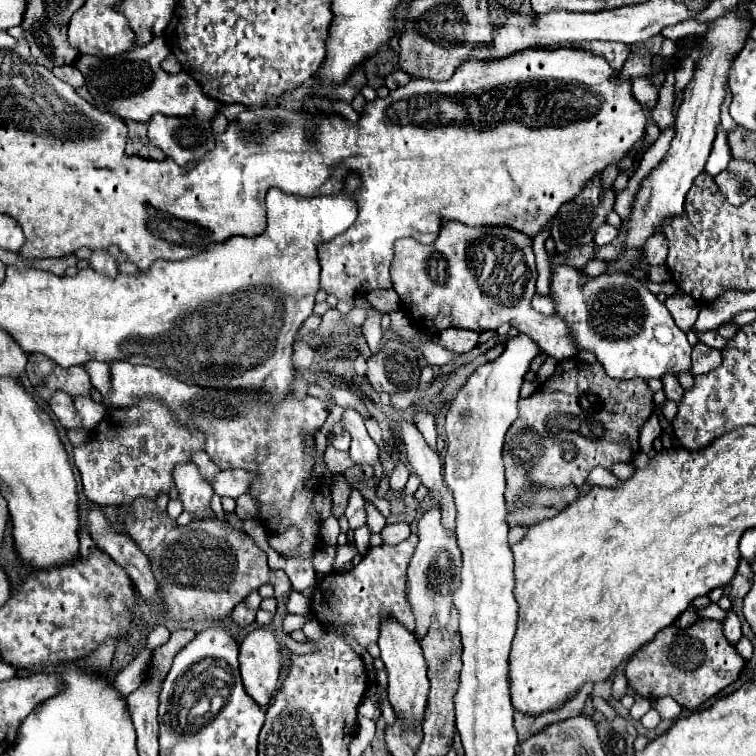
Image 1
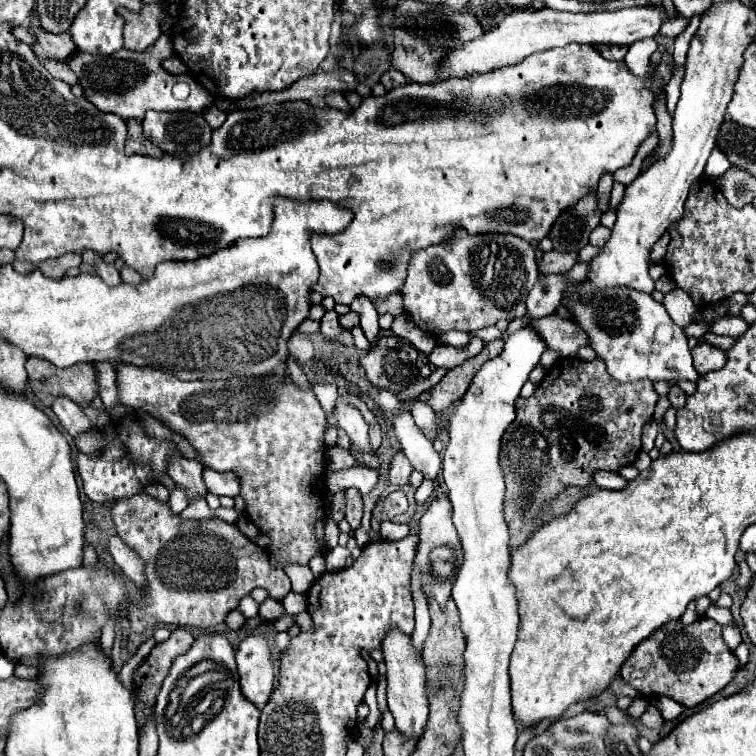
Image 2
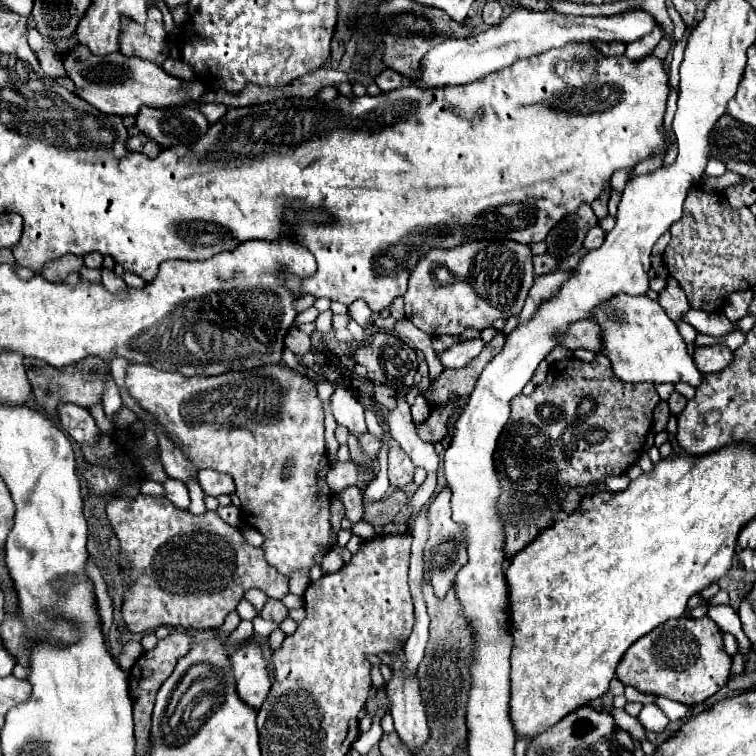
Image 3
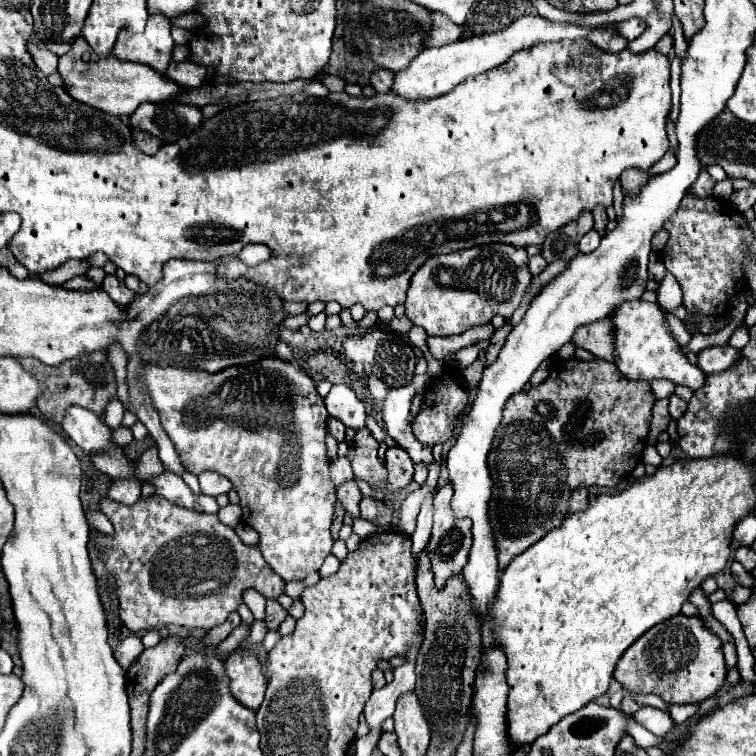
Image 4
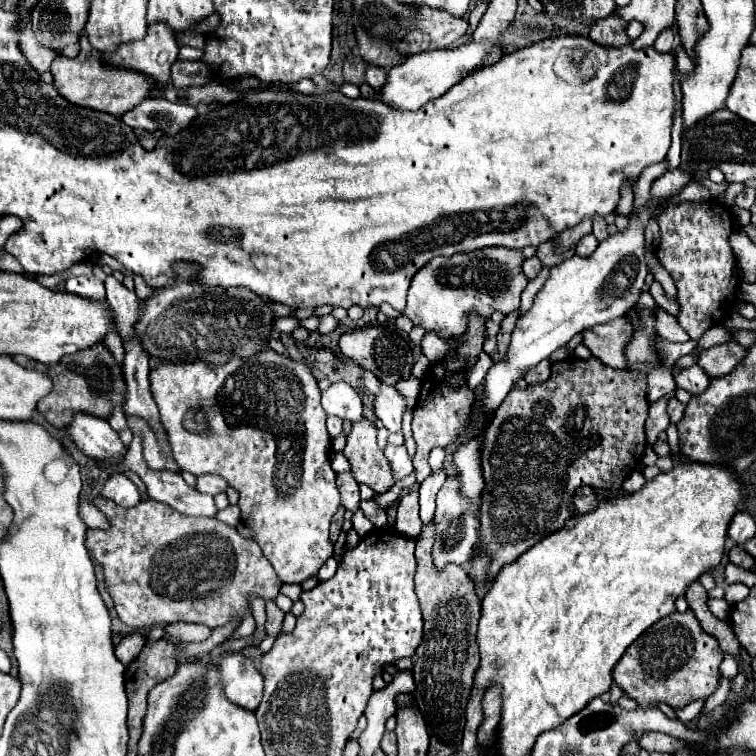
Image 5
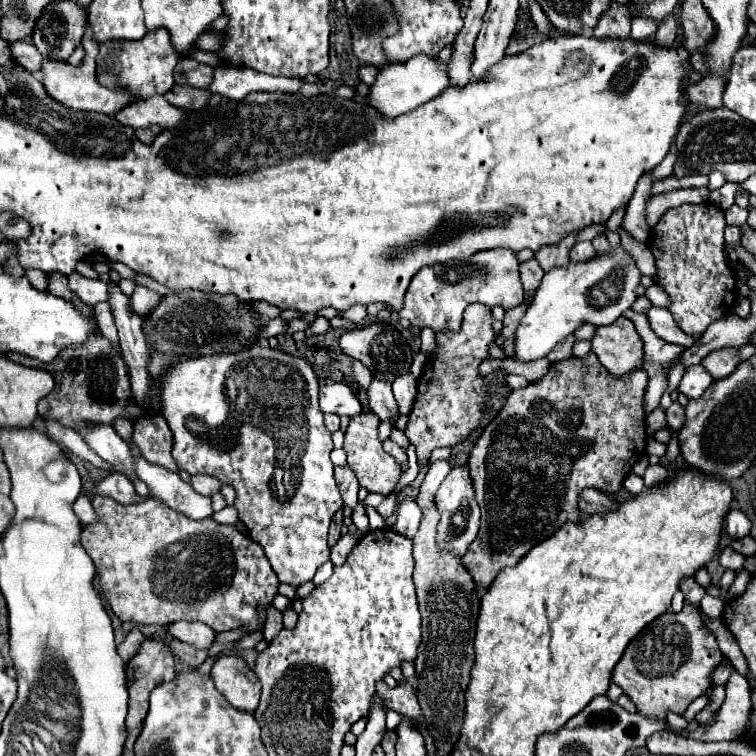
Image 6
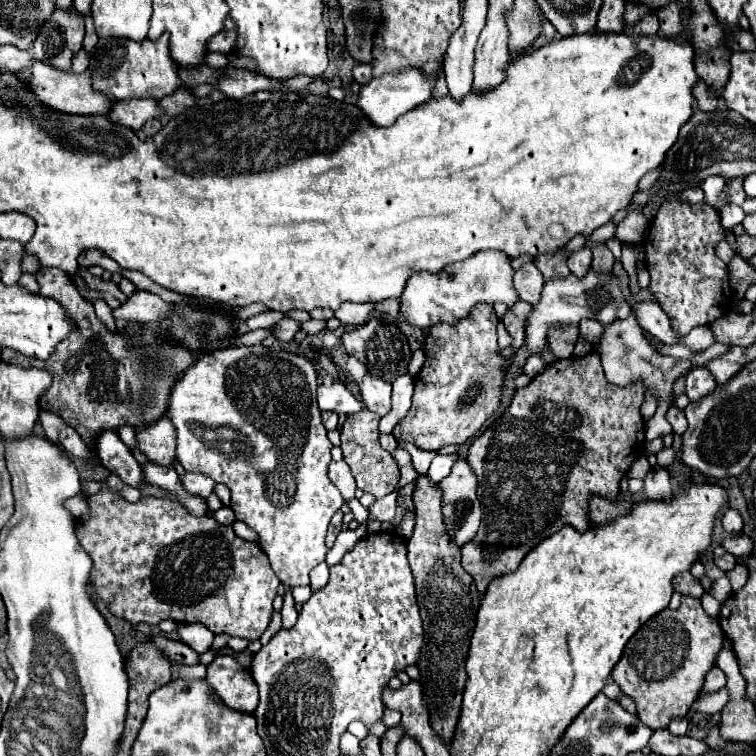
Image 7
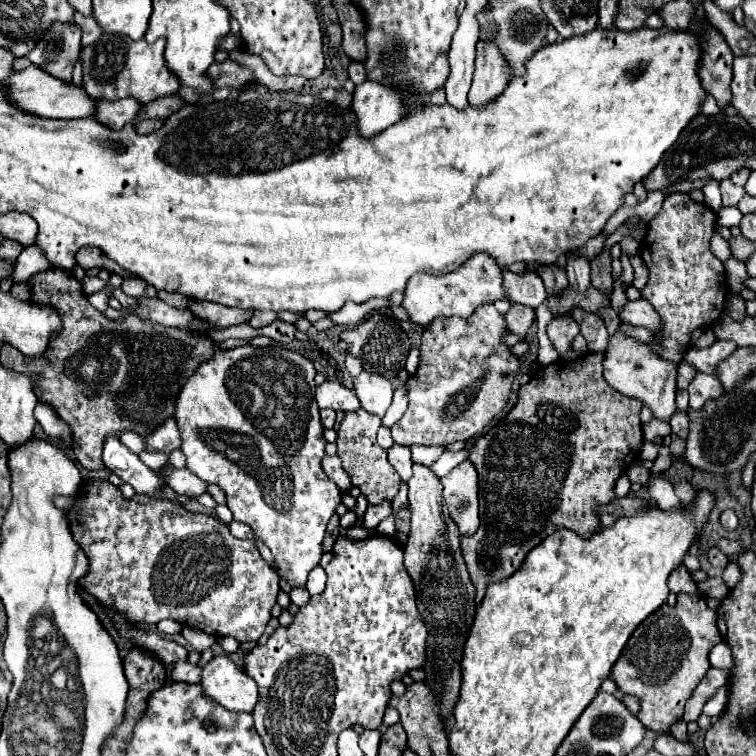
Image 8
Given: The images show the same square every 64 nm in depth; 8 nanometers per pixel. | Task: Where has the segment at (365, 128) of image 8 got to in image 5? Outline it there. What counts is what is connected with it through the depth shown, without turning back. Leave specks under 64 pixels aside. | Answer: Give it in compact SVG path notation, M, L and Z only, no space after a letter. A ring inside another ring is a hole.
M470 42L470 44L458 46L456 50L436 50L436 52L420 52L416 56L408 56L404 62L400 62L388 70L386 82L378 90L378 100L390 108L418 110L426 102L446 94L466 74L478 70L480 62L484 60L484 56L490 50L492 50L492 44L488 44L488 42L484 42L484 44Z

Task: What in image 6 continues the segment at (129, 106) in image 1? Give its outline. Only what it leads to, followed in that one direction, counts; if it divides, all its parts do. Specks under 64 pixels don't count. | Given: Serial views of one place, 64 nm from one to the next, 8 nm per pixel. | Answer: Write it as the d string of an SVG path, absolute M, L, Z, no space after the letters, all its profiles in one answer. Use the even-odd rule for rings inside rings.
M88 28L82 40L82 46L86 50L84 56L84 64L82 66L70 66L70 64L60 64L60 62L52 62L52 60L44 60L40 70L44 74L44 90L50 98L54 98L56 102L64 104L70 110L78 110L78 112L102 112L102 114L116 114L120 108L124 108L124 104L132 102L132 96L120 96L120 92L108 92L108 88L100 86L96 82L96 54L98 54L98 44L92 38L92 30Z

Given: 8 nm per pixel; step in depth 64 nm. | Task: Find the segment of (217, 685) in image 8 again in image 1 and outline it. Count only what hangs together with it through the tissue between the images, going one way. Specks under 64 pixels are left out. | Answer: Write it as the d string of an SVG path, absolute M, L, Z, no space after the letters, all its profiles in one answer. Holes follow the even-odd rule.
M258 628L240 644L240 674L248 696L258 706L268 706L276 694L278 674L282 668L280 644L270 630Z

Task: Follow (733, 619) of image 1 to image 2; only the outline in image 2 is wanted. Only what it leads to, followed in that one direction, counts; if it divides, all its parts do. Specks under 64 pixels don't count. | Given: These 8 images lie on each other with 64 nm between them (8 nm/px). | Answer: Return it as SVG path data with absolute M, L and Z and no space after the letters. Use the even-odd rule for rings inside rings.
M724 626L724 642L726 642L726 646L734 652L734 650L738 648L738 644L742 642L740 630L738 630L736 626Z

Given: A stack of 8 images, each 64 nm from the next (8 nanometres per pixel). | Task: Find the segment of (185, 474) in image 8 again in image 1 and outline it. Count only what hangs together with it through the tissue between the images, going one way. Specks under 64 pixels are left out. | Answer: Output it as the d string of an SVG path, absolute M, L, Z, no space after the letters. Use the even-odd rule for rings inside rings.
M222 470L210 480L210 486L214 488L214 492L218 496L238 498L248 492L250 478L252 478L252 474L244 472L244 470Z

